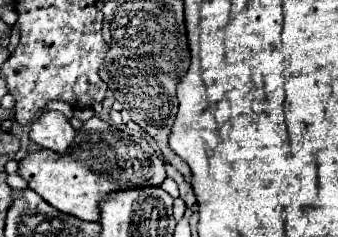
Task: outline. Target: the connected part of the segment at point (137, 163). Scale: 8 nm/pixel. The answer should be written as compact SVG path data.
M98 117L84 121L84 161L72 153L56 155L56 151L40 149L28 153L18 163L18 175L52 207L82 221L98 221L98 203L108 191L162 185L166 179L164 159L156 143L144 137L130 137Z

